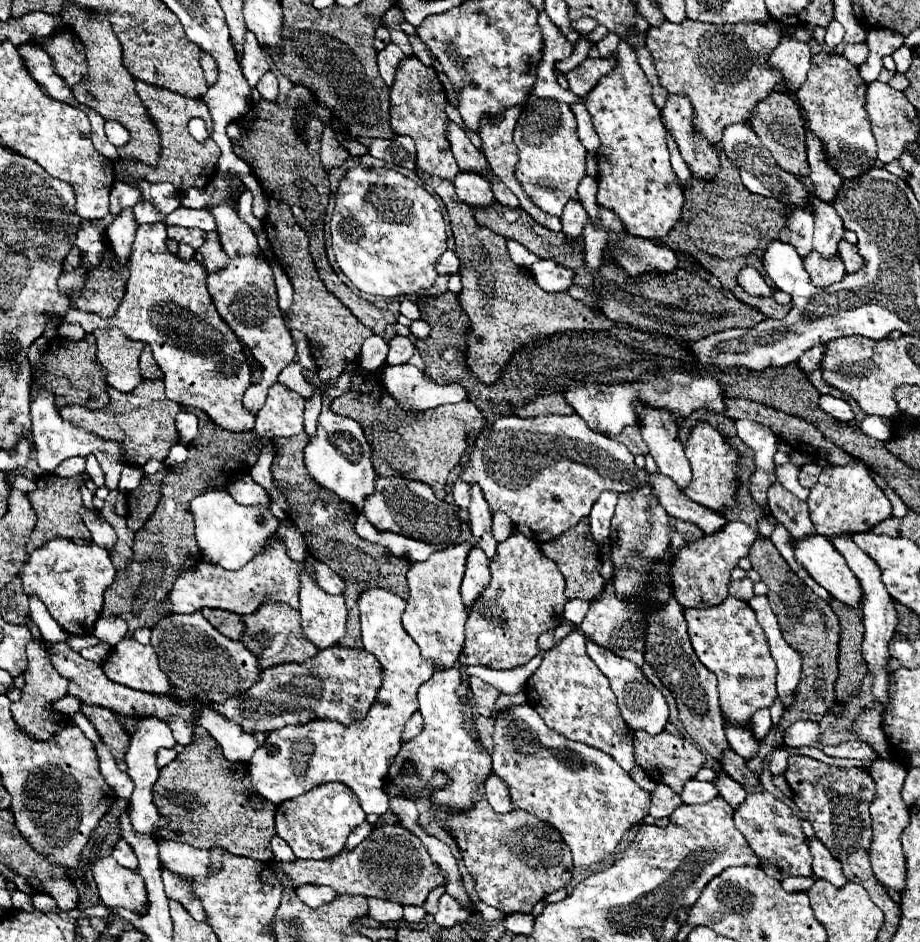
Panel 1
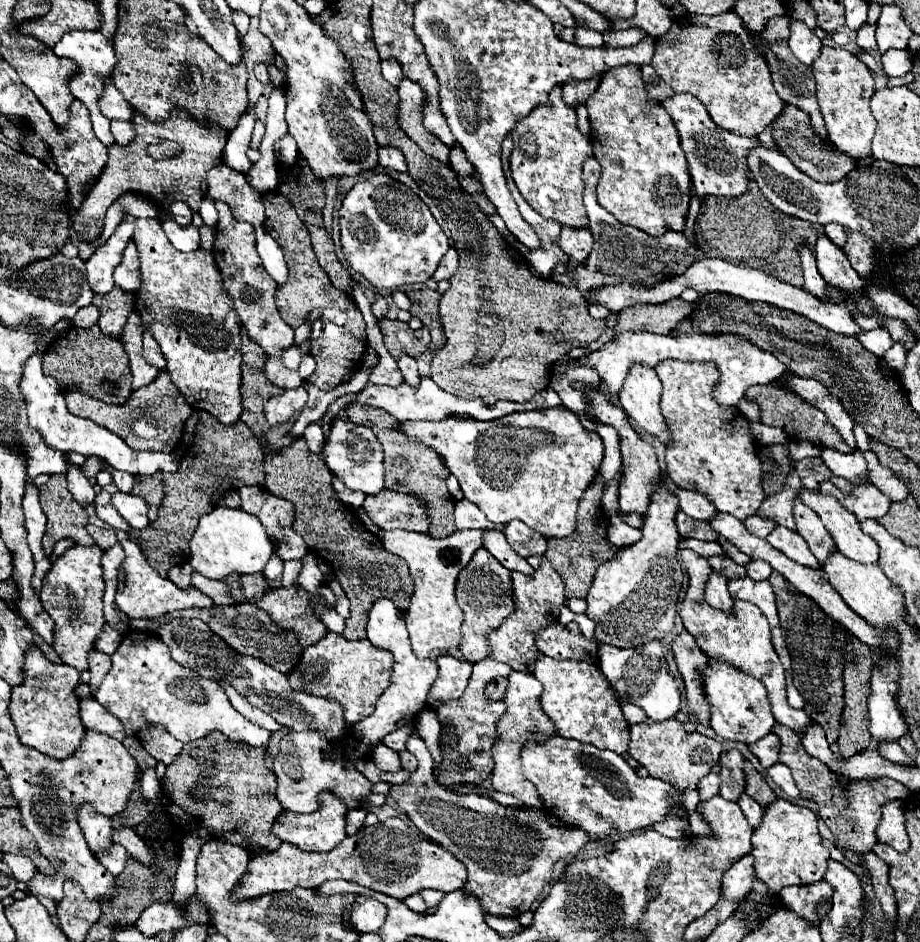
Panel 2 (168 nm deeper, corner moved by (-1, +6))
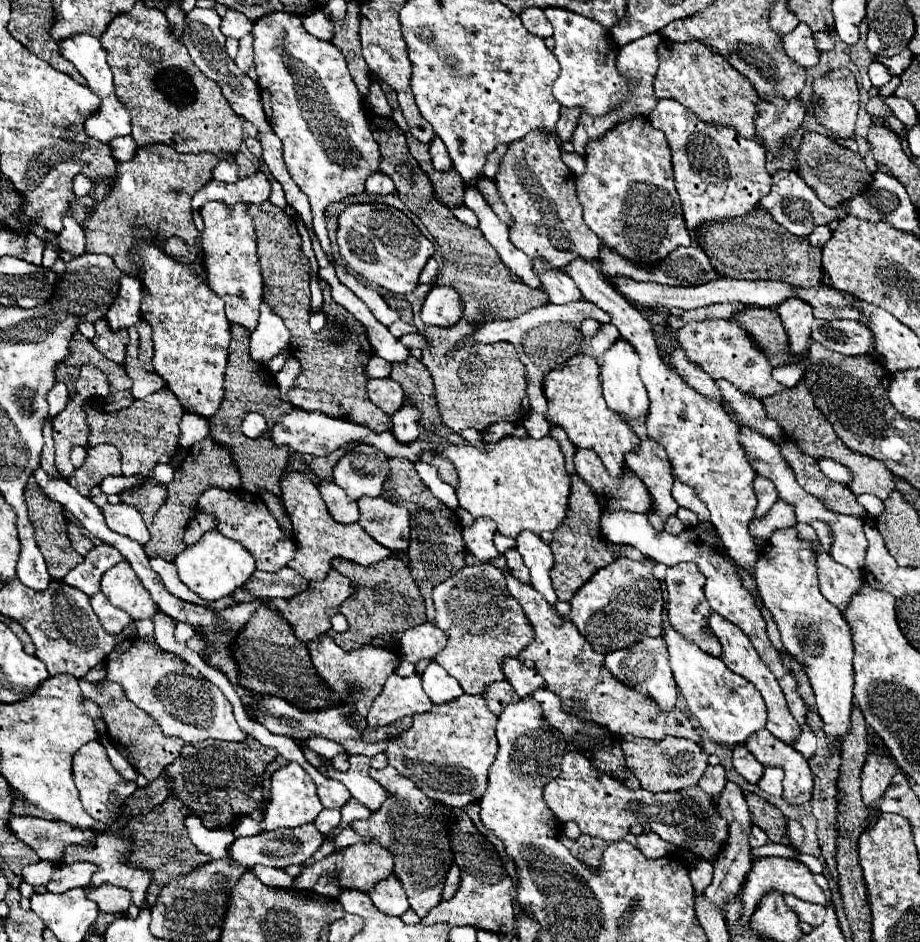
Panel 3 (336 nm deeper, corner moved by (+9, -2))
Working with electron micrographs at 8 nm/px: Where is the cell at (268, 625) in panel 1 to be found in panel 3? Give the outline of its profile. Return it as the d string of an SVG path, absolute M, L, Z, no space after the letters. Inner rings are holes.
M330 570L330 574L316 584L310 584L304 592L292 596L292 598L272 598L268 600L268 606L272 610L276 610L294 630L296 638L302 644L308 644L310 640L314 640L320 634L326 634L330 630L330 618L338 612L340 604L352 594L352 586L350 580L346 576L342 576L336 570Z

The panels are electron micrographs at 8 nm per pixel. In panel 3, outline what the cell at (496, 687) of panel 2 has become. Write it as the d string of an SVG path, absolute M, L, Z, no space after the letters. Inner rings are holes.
M500 680L500 682L494 682L492 686L486 686L486 690L482 692L482 698L486 700L490 712L494 712L498 716L498 714L502 714L506 704L518 702L520 696L514 694L514 688L506 680Z

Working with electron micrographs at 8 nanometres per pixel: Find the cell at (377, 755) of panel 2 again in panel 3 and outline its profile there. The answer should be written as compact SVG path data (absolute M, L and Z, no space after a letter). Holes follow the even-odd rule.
M392 766L380 770L370 768L370 776L394 794L394 802L382 804L382 808L372 812L368 820L354 820L352 828L366 840L382 842L382 846L394 854L394 870L408 894L410 908L424 918L442 900L446 870L452 864L452 850L446 838L446 808L430 800L412 780L398 774Z

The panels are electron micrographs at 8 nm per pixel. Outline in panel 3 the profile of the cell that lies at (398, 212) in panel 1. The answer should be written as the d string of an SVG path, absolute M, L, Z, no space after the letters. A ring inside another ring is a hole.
M348 204L338 218L336 238L340 256L356 276L394 294L414 292L422 268L436 252L434 244L420 234L412 220L388 204ZM392 222L398 222L396 230L390 228Z

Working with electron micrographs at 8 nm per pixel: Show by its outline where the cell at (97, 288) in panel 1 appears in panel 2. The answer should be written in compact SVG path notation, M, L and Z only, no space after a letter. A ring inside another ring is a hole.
M114 286L114 290L106 296L94 296L94 306L100 310L98 326L106 336L120 338L122 328L128 320L128 314L134 310L134 296L124 292L122 288Z

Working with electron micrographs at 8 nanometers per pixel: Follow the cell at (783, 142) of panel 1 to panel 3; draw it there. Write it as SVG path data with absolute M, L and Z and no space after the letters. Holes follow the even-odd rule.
M806 132L802 136L802 144L796 150L796 172L828 206L836 206L838 202L852 198L870 182L870 170L858 154L816 132Z

